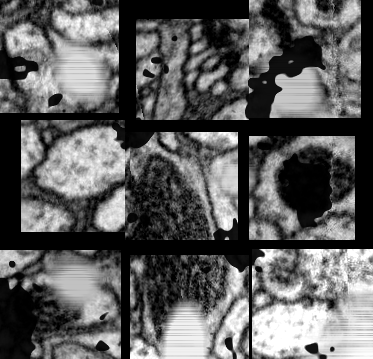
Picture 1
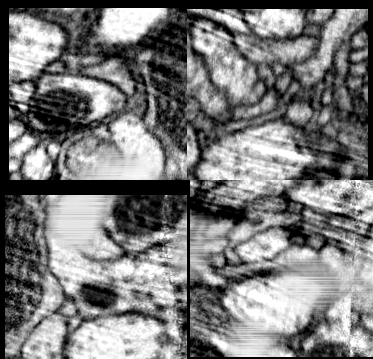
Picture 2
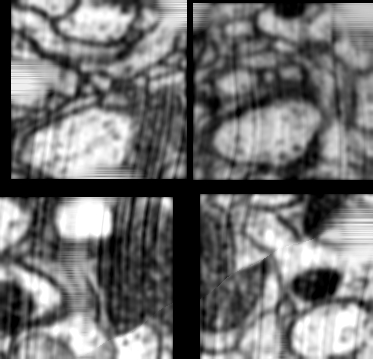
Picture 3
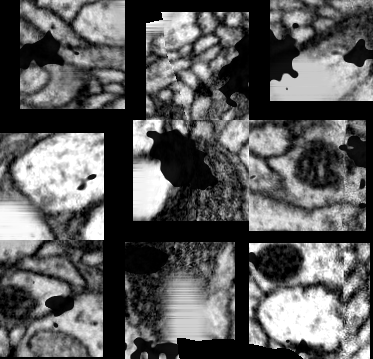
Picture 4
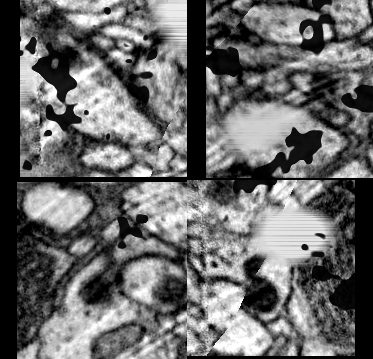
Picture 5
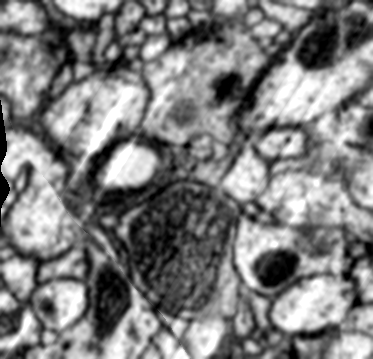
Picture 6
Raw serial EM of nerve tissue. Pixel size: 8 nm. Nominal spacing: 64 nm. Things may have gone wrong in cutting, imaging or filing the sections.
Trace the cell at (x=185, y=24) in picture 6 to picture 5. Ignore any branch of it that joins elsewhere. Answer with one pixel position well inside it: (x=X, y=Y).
(x=346, y=55)

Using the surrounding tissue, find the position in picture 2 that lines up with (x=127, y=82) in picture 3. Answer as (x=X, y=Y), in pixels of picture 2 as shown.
(x=304, y=84)

